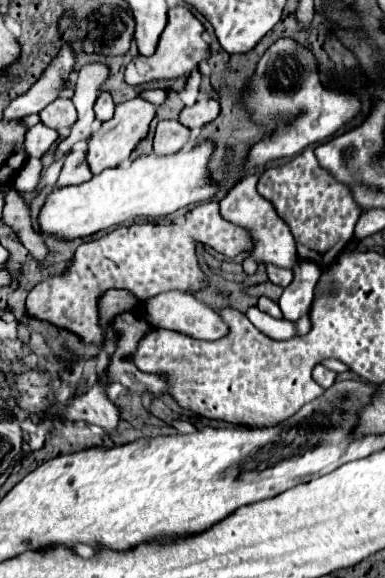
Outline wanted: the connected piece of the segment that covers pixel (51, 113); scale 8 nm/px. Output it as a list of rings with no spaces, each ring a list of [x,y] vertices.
[[[57,98],[53,104],[41,110],[41,122],[53,130],[71,128],[77,120],[77,110],[69,98]]]

